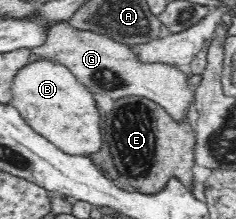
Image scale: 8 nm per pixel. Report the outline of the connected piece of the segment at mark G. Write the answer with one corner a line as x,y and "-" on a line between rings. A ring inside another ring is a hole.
67,21
47,24
47,36
41,46
31,51
34,57
50,59
61,64
87,87
95,96
108,96
113,101
123,96
145,97
160,104
175,120
193,115
194,88
187,84
189,78
183,68
167,64
142,64
126,43
91,30
77,29

